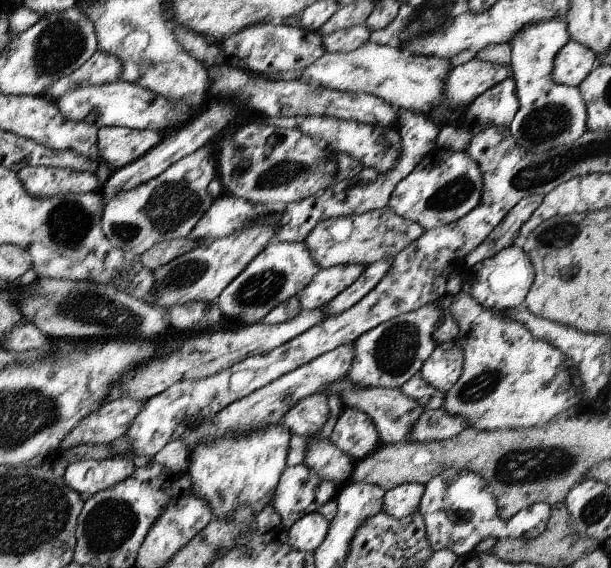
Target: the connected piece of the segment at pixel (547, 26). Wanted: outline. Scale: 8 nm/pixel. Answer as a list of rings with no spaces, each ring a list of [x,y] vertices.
[[[557,18],[525,27],[509,42],[512,51],[508,60],[516,80],[520,105],[508,129],[514,142],[529,152],[530,156],[548,153],[573,142],[589,129],[581,91],[577,87],[557,84],[552,79],[557,53],[570,40],[568,24]]]

